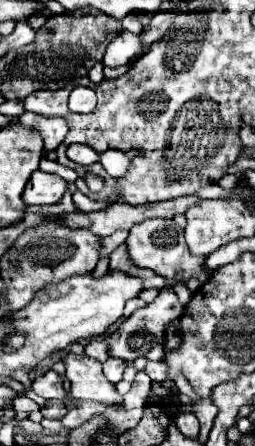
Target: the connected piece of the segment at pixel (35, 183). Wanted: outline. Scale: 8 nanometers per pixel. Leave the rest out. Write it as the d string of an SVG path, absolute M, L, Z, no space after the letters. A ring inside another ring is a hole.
M35 171L31 181L27 183L27 191L23 195L29 205L53 205L59 203L63 193L67 191L67 183L59 175Z

